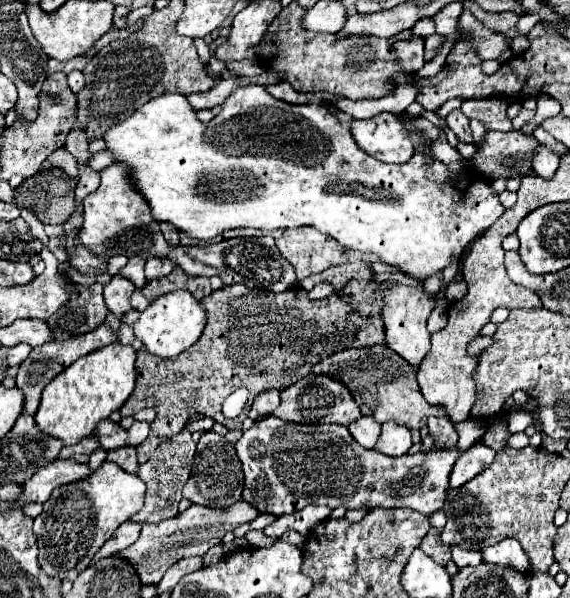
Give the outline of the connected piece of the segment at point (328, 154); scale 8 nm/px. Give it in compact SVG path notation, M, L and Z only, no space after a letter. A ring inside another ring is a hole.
M260 84L238 86L224 104L222 112L204 124L196 118L186 96L166 92L142 104L132 116L102 136L114 162L128 168L134 188L152 210L152 218L156 222L170 222L198 242L208 242L232 228L274 230L314 226L322 234L336 238L342 246L374 252L386 264L424 282L448 268L452 258L460 258L464 248L504 212L492 182L482 176L474 178L472 170L464 172L462 178L454 176L446 164L422 152L416 152L406 164L382 164L372 158L356 146L350 132L354 118L334 104L294 106L276 100ZM248 180L258 182L254 190Z

